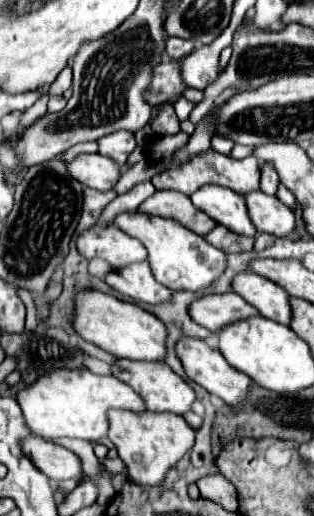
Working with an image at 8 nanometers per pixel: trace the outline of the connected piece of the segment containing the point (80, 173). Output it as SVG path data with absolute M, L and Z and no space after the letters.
M79 154L73 162L67 164L67 168L71 170L71 178L75 178L83 186L89 186L95 190L111 190L115 186L115 182L119 180L119 166L111 158L101 156L101 154Z

